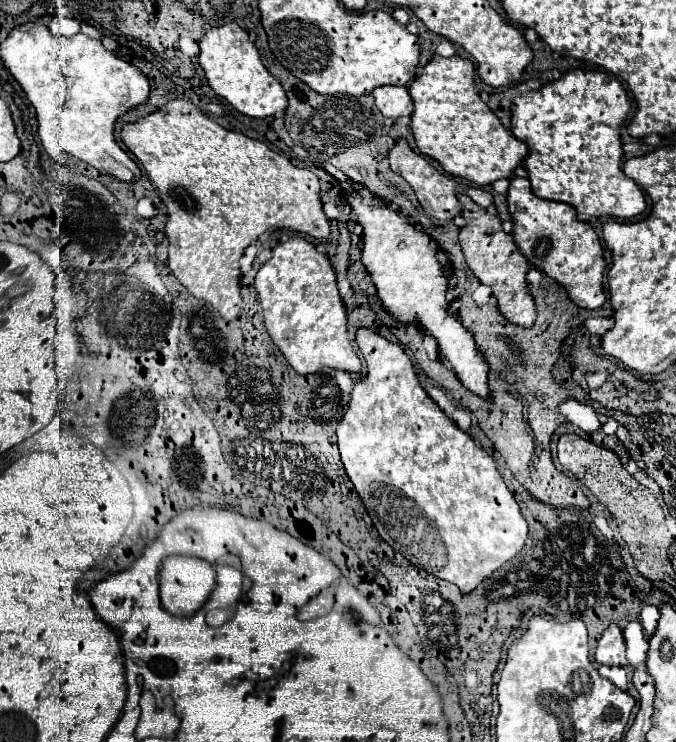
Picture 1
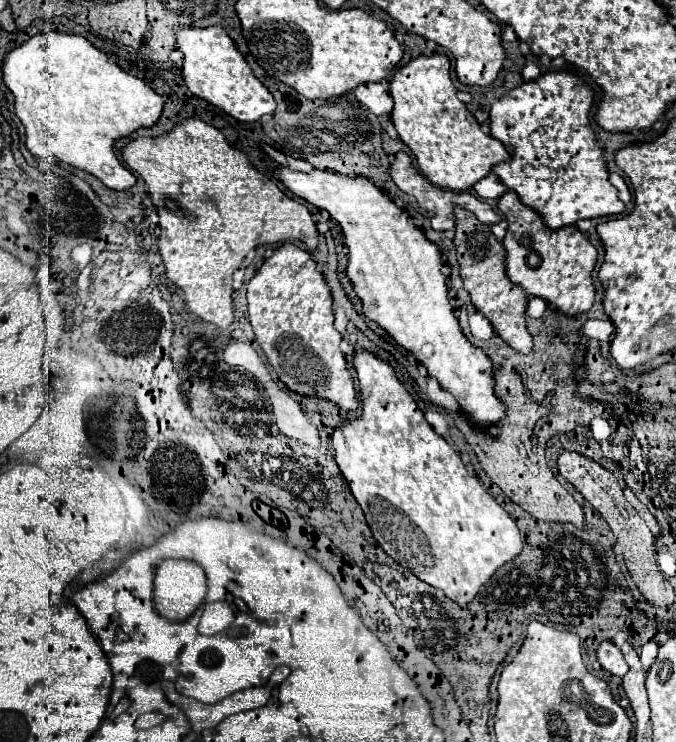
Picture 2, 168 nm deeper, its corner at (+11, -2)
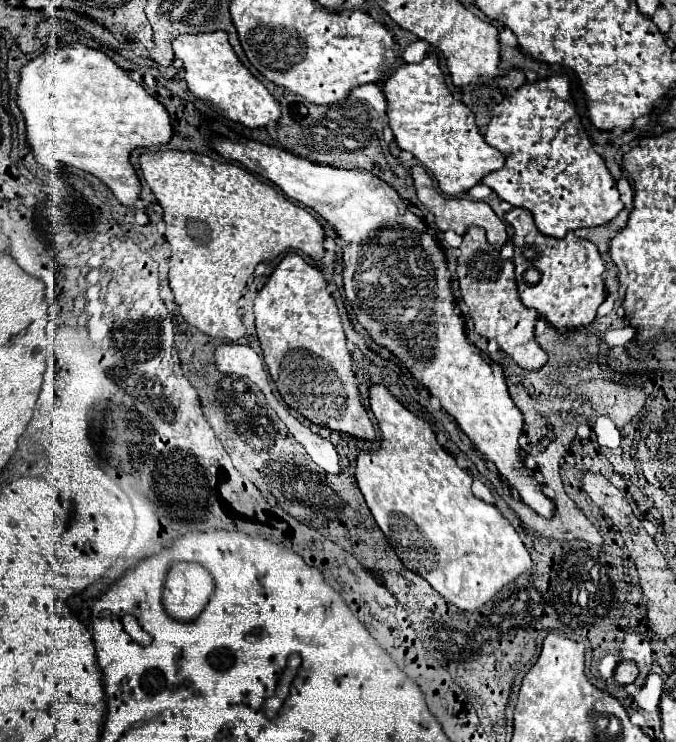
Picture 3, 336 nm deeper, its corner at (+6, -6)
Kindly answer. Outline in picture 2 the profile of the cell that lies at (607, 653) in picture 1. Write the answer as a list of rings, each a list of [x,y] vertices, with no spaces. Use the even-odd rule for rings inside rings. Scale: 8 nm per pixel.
[[[603,642],[597,650],[597,658],[599,658],[603,670],[607,670],[613,676],[625,676],[629,670],[623,660],[621,650],[613,642]]]

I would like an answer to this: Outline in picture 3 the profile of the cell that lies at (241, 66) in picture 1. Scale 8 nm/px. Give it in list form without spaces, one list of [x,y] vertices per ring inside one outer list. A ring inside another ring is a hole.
[[[208,32],[208,34],[180,34],[172,42],[176,58],[184,62],[184,78],[188,82],[190,92],[216,106],[218,112],[222,112],[226,118],[240,122],[248,128],[260,128],[268,126],[270,122],[276,122],[280,116],[280,104],[278,100],[266,90],[266,86],[256,80],[248,68],[238,60],[234,54],[228,34],[226,32]]]

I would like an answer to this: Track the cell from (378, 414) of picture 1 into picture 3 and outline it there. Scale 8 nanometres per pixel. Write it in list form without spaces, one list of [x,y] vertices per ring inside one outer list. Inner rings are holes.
[[[370,384],[370,404],[382,432],[382,442],[376,450],[360,450],[356,458],[356,482],[364,500],[388,538],[390,546],[402,564],[422,576],[450,604],[466,612],[476,612],[502,586],[516,580],[532,566],[530,552],[522,544],[520,534],[500,514],[494,504],[488,504],[472,494],[472,478],[456,464],[456,458],[446,452],[428,422],[406,410],[384,384]]]

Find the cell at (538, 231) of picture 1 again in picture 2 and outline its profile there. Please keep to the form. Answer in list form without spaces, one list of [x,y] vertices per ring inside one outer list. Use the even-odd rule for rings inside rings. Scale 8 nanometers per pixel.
[[[505,192],[499,198],[497,206],[509,224],[507,236],[503,240],[503,246],[507,250],[509,280],[521,286],[529,296],[543,298],[549,302],[549,306],[567,316],[587,312],[593,306],[595,298],[595,286],[591,278],[597,262],[595,246],[577,230],[577,226],[549,230],[531,208],[521,204],[515,192]]]

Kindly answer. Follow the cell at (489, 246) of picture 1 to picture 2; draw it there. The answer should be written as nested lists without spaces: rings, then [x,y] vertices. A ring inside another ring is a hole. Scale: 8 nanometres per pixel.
[[[455,208],[457,226],[455,226],[455,246],[457,246],[457,262],[461,268],[461,280],[465,290],[471,296],[471,304],[477,312],[481,312],[493,326],[495,334],[509,344],[519,354],[529,354],[533,348],[533,338],[525,328],[525,310],[527,310],[527,296],[521,288],[513,288],[509,284],[505,272],[505,248],[501,242],[495,240],[489,226],[481,224],[473,212]]]

